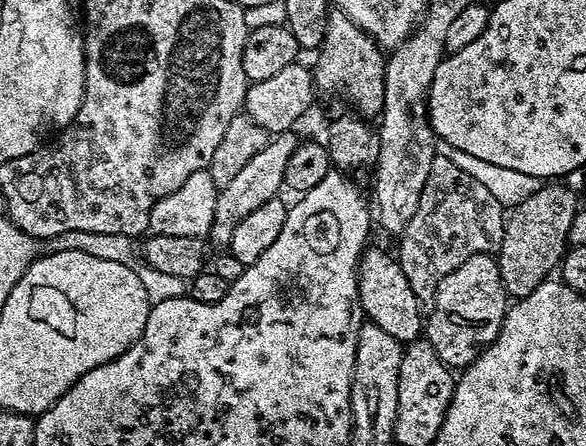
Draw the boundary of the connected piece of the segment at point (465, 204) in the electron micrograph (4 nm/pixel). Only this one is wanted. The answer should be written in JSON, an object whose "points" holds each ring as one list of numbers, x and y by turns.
{"points":[[446,155,435,156,429,167,429,179,421,187,417,211,413,211,413,219,409,219,397,241,399,266,405,271,405,279,409,279,409,288,417,295,420,306,430,306,441,279,449,271,457,271,465,259,478,253,494,254,503,238,504,224,504,205,497,203,482,183,477,183,473,175,465,175]]}

